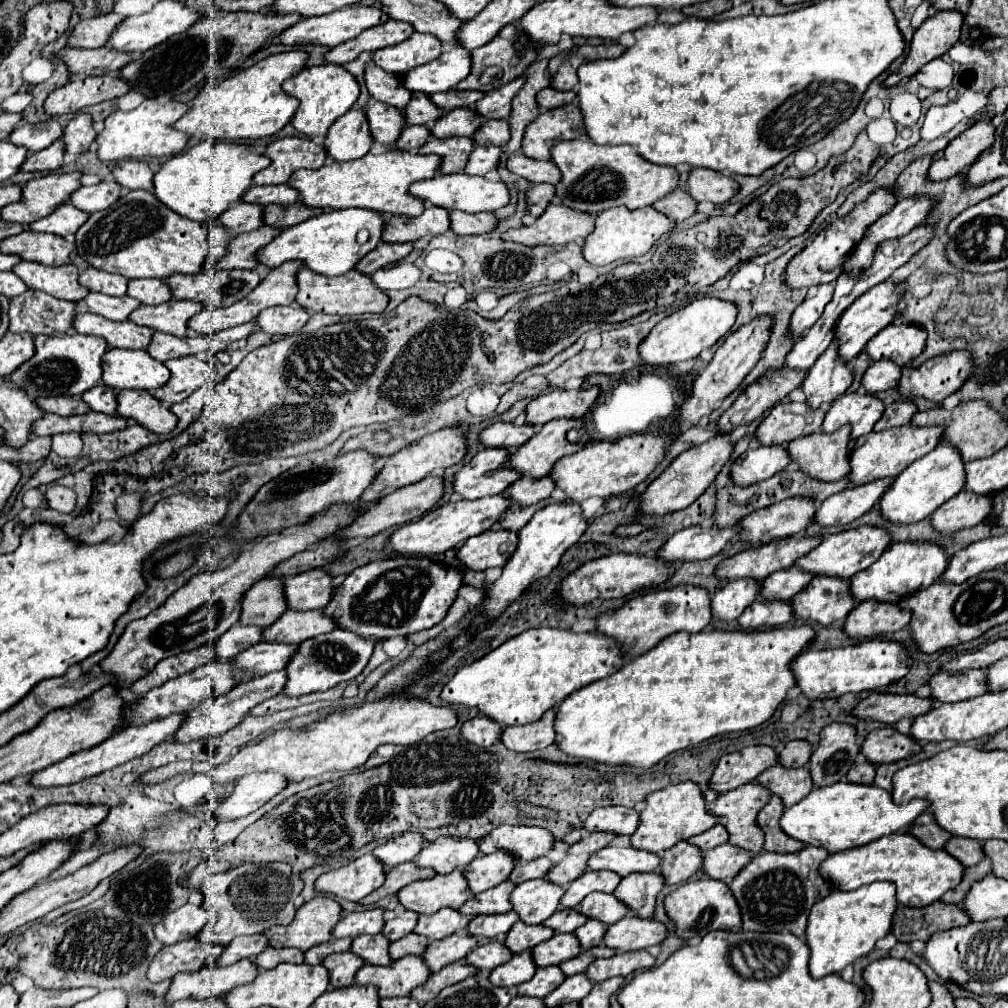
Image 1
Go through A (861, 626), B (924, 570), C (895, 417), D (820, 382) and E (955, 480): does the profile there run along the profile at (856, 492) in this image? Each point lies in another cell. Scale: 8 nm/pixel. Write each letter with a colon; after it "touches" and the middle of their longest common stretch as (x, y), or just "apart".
A: apart
B: apart
C: apart
D: apart
E: touches (882, 491)

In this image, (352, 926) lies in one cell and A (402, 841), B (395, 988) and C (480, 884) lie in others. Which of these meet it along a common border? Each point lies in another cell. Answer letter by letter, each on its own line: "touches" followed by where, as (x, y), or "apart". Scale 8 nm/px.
A: apart
B: apart
C: apart

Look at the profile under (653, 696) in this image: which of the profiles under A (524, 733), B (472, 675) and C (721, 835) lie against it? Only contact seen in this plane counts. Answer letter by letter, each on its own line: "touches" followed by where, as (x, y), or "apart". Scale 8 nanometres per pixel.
A: touches (553, 726)
B: touches (590, 683)
C: apart

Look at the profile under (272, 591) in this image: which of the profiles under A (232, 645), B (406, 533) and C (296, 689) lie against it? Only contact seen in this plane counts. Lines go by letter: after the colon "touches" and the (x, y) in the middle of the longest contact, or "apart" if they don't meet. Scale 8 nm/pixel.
A: touches (250, 625)
B: apart
C: apart

